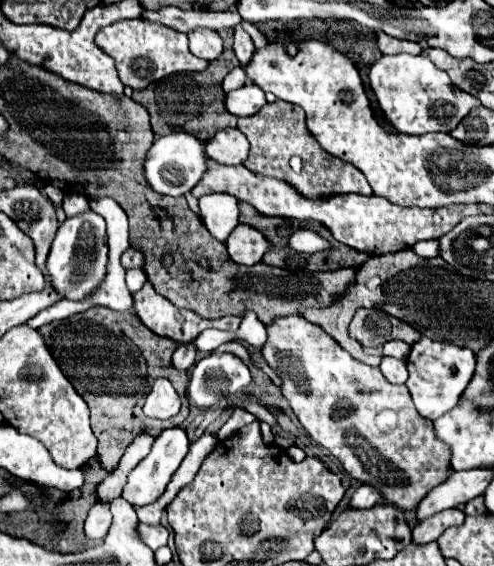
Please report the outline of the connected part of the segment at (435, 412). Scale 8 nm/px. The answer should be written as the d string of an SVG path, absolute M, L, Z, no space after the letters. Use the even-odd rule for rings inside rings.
M421 337L413 345L413 349L407 357L409 379L405 383L411 391L417 411L423 417L435 421L437 417L447 413L451 407L455 407L457 401L461 399L467 383L471 381L471 375L475 375L475 367L477 367L477 359L475 359L473 351L455 347L451 343L439 343L439 341Z

